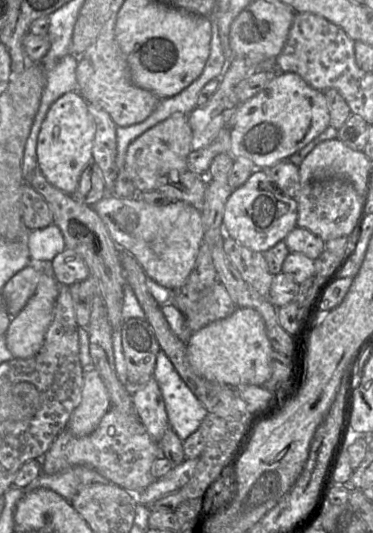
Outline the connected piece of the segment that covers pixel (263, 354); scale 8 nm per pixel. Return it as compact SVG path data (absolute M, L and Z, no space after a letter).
M237 308L230 316L193 333L186 342L186 355L194 372L205 379L235 388L262 386L271 376L273 348L261 315L252 308Z

